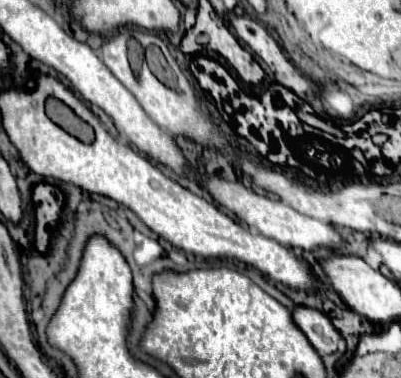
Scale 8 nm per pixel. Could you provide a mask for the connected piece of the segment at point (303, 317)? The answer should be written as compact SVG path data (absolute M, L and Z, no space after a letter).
M295 306L291 316L293 316L293 322L297 324L297 328L307 336L311 346L321 356L331 354L339 348L341 334L335 330L331 320L323 312L315 310L315 308L307 308L307 306Z

